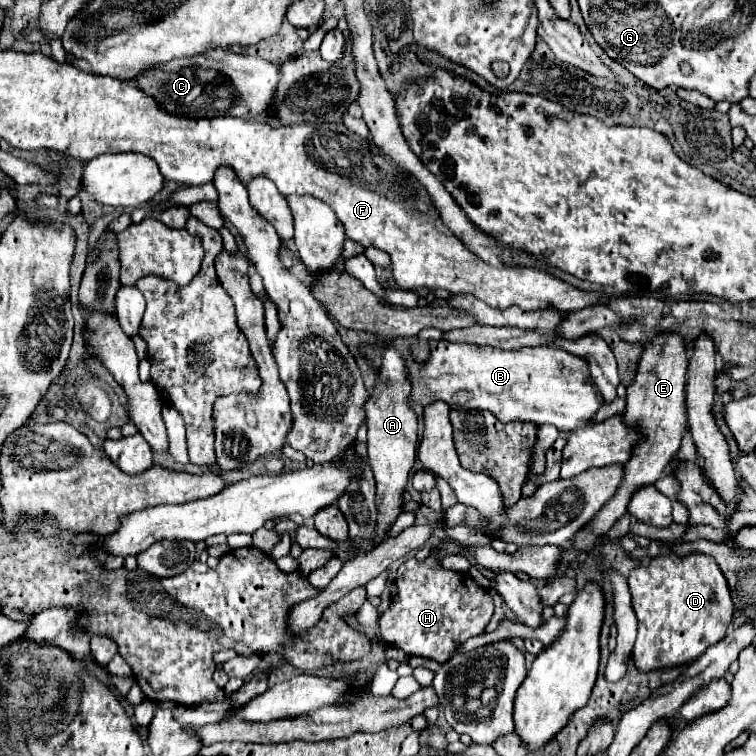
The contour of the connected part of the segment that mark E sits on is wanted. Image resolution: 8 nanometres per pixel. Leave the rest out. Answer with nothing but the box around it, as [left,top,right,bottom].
[558,331,688,575]

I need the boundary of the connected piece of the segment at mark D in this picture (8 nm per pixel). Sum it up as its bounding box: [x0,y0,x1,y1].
[628,553,734,673]

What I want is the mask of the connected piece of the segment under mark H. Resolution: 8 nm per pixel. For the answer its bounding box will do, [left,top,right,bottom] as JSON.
[380,559,494,663]

